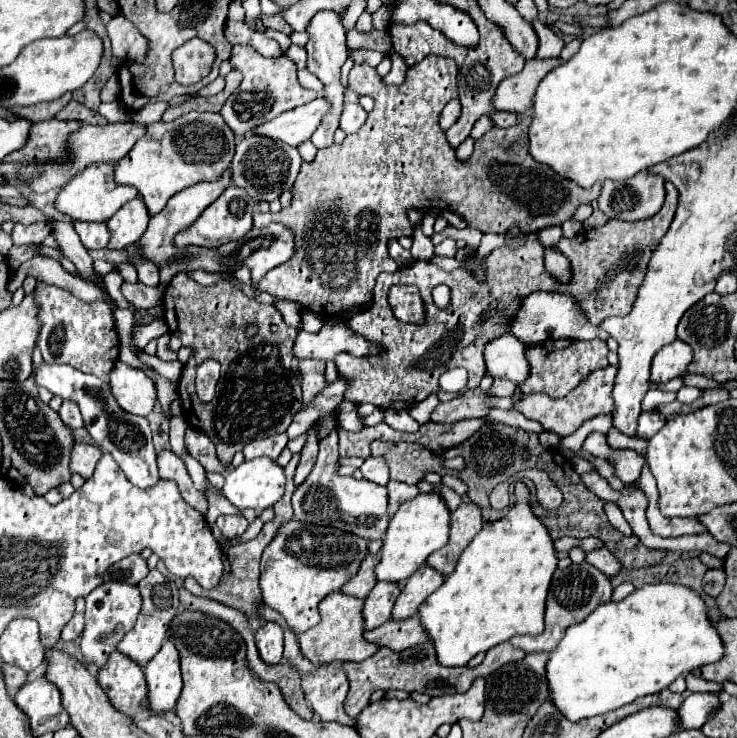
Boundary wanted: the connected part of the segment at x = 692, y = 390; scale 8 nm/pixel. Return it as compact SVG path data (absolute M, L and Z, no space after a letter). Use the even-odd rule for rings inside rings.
M683 386L677 392L677 400L684 404L691 404L700 396L702 396L702 394L703 391L701 389L698 389L696 387L691 387L691 386Z

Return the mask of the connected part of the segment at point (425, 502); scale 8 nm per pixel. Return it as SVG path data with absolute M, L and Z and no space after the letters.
M437 492L419 494L413 500L403 502L403 506L391 518L387 534L383 536L381 560L375 568L377 580L387 580L387 582L407 580L421 564L425 564L429 554L433 554L435 550L447 544L449 530L451 530L451 510Z

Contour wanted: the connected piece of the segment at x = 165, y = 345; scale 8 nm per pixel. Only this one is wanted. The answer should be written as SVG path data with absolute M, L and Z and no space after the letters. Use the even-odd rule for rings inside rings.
M161 336L161 338L159 338L157 356L159 356L161 360L175 360L175 358L177 358L177 354L169 348L169 336Z

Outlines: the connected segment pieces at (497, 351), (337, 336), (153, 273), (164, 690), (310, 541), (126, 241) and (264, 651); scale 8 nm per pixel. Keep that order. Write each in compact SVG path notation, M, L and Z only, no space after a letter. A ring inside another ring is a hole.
M499 336L499 340L493 340L491 344L487 344L485 348L485 362L487 362L487 374L493 378L503 378L509 380L513 384L521 384L525 380L525 368L529 368L527 362L527 344L521 342L515 336Z
M325 322L317 334L299 330L295 338L295 356L299 358L317 358L317 360L331 360L339 352L349 352L353 356L375 354L375 348L367 340L359 340L355 332L345 322L329 324Z
M135 258L134 264L137 272L139 272L139 280L147 286L155 286L159 284L159 270L151 262L143 260L143 258Z
M165 640L161 650L145 666L145 678L149 686L149 704L153 712L175 708L181 694L181 670L179 652L171 640Z
M289 520L261 558L263 602L277 610L291 630L297 634L305 632L319 622L319 602L355 576L359 564L369 554L367 544L367 540L349 532Z
M137 196L107 220L111 232L111 244L107 248L123 250L135 244L145 234L147 222L149 222L149 210L143 204L143 198Z
M267 620L255 632L255 642L261 658L267 664L277 664L283 658L283 628L277 622Z

